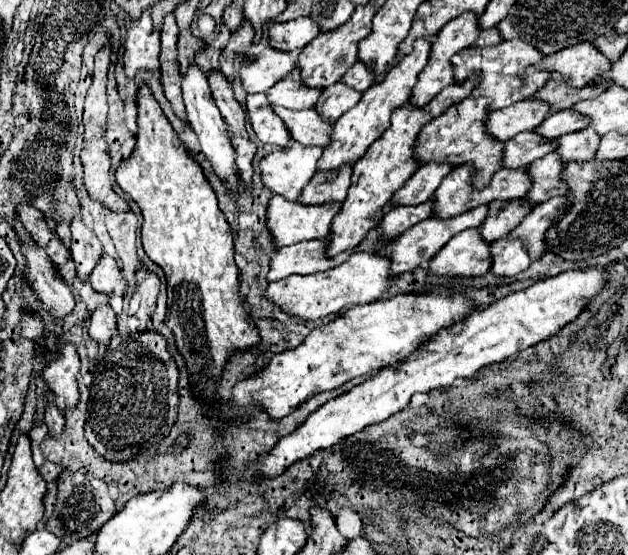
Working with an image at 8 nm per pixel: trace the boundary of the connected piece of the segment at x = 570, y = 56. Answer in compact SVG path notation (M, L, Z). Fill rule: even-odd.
M578 43L544 57L536 67L548 73L562 75L572 87L584 87L592 79L608 71L608 63L610 61L604 59L604 55L600 55L600 51L592 47L592 43Z

